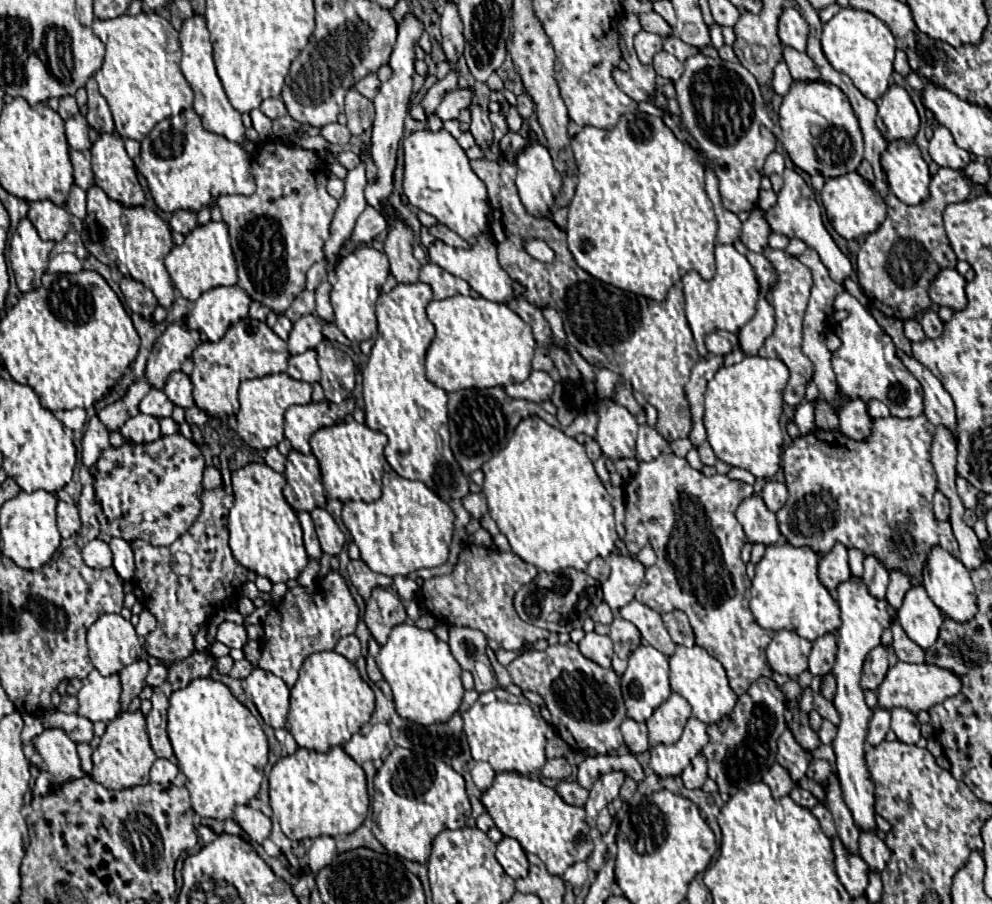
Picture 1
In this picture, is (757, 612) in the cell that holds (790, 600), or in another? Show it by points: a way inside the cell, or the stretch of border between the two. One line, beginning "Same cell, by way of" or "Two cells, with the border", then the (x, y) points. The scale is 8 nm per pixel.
Same cell, by way of (774, 608)

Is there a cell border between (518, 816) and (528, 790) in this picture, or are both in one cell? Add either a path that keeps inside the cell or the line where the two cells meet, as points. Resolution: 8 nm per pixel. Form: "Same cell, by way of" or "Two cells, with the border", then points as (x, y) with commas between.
Same cell, by way of (525, 803)

